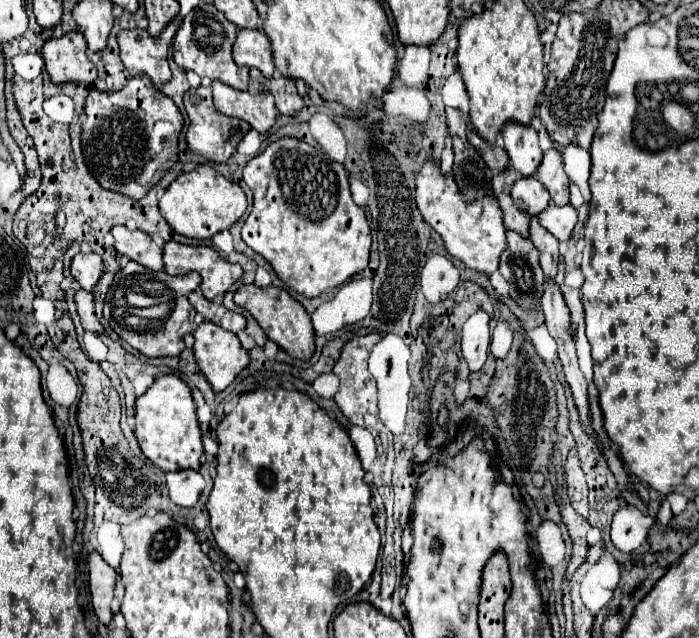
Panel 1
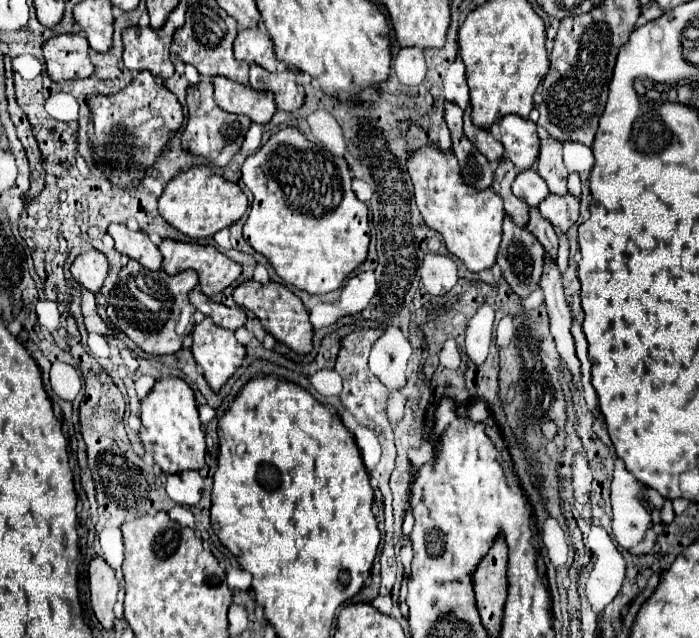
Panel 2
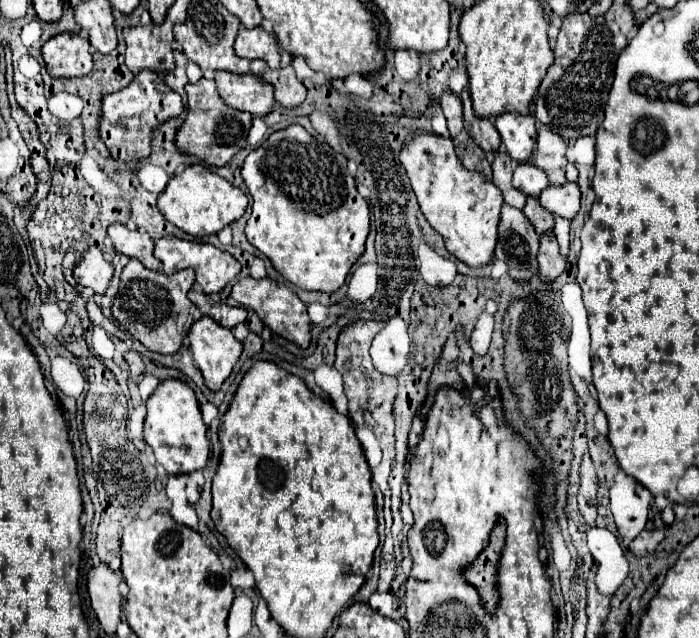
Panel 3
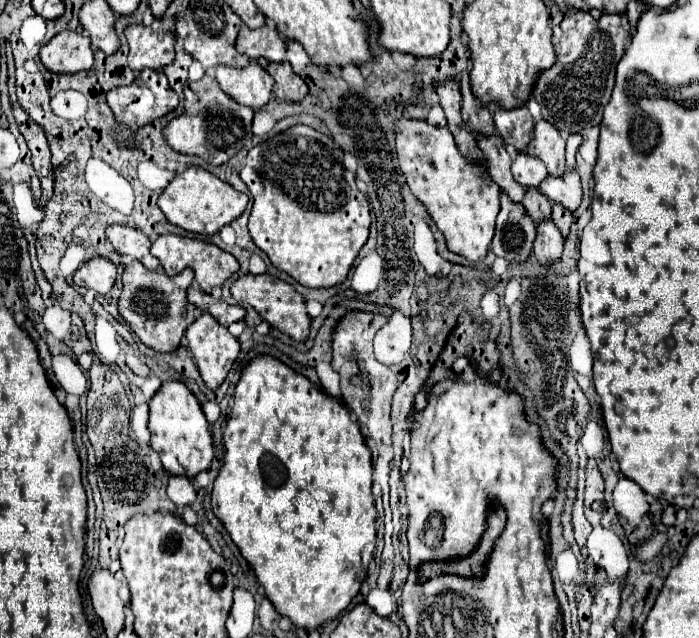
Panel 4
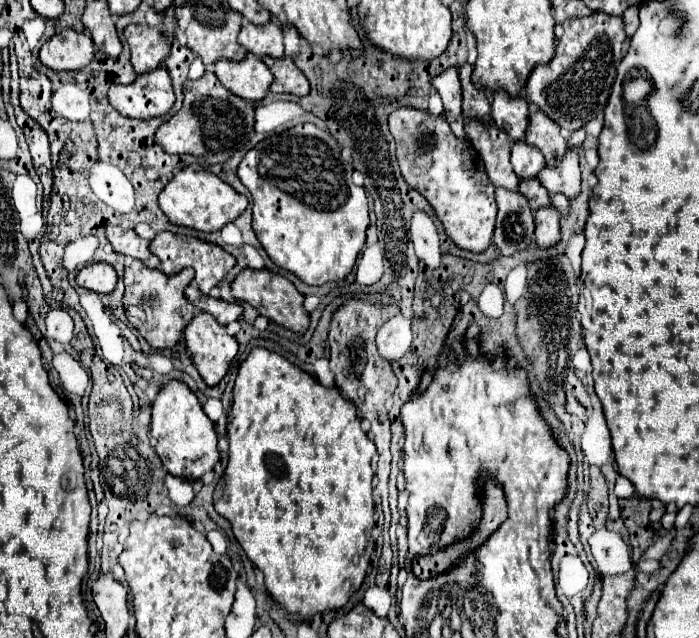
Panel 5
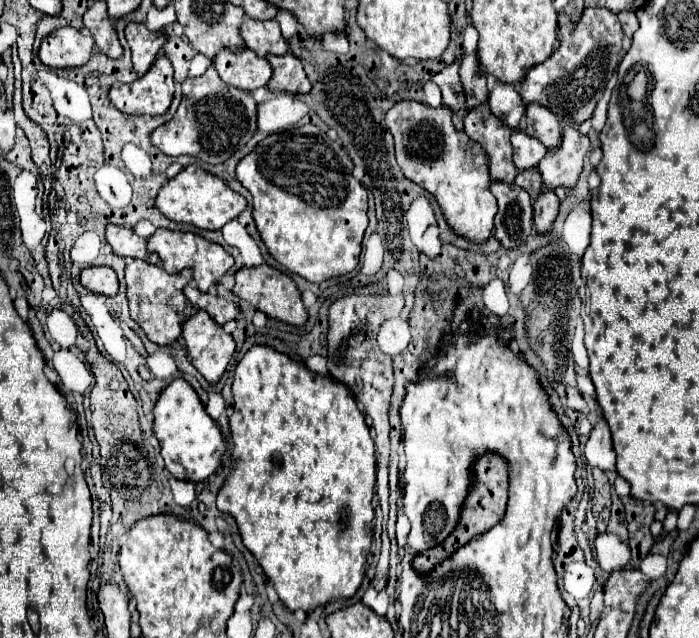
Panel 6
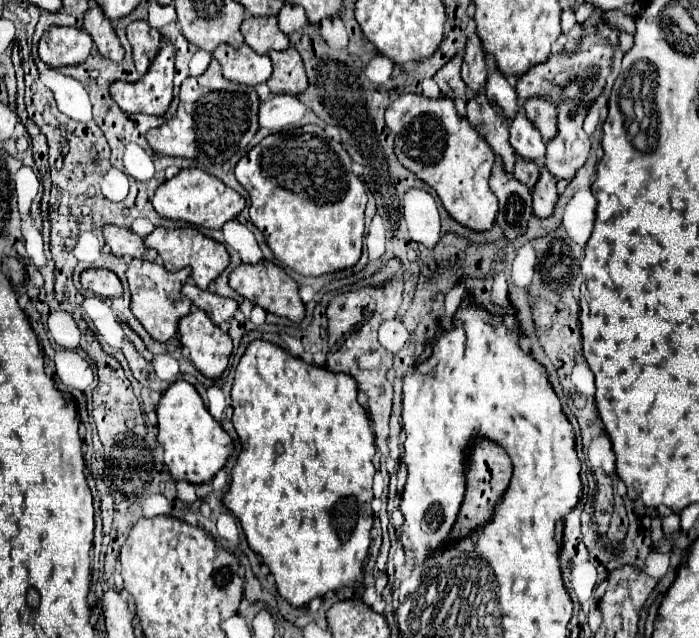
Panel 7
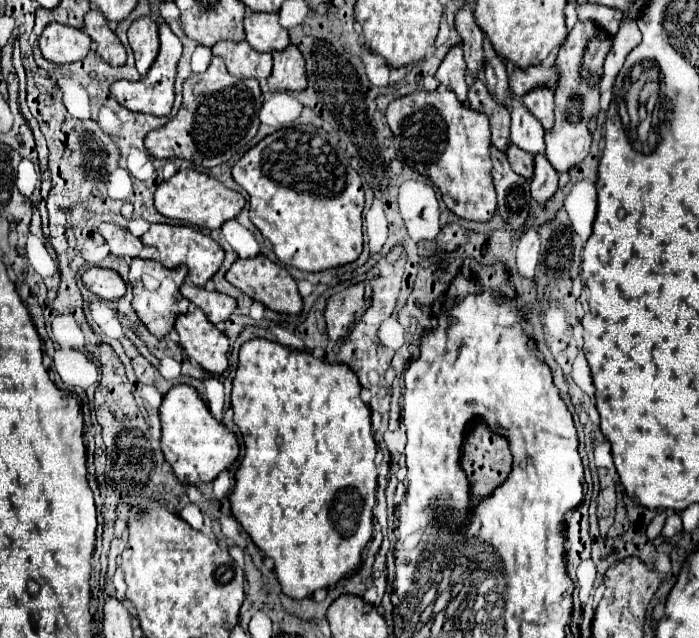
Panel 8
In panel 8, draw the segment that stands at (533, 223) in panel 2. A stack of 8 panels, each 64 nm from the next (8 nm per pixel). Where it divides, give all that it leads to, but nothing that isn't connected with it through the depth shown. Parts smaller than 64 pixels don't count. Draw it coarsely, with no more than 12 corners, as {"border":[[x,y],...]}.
{"border":[[514,144],[506,150],[512,170],[532,180],[534,156]]}

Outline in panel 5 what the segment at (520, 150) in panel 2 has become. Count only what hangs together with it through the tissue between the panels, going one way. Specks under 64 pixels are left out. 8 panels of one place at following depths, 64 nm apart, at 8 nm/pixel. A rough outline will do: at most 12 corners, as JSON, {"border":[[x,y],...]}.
{"border":[[506,92],[492,96],[492,120],[512,142],[524,140],[528,102]]}

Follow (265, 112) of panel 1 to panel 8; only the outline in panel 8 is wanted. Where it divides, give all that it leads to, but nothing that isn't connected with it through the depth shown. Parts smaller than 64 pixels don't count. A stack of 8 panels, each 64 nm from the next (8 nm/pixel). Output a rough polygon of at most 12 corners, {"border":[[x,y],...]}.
{"border":[[220,42],[212,48],[232,76],[268,78],[272,56],[248,42]]}

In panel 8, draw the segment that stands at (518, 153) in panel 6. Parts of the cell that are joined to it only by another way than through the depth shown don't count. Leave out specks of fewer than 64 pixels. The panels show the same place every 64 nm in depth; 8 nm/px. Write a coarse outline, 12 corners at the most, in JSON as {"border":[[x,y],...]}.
{"border":[[512,96],[510,142],[544,154],[544,130]]}

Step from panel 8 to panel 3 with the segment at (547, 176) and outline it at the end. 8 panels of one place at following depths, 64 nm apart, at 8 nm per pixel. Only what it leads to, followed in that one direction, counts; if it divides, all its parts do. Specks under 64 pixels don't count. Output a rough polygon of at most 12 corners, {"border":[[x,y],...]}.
{"border":[[540,236],[540,280],[552,284],[564,272],[556,236]]}

